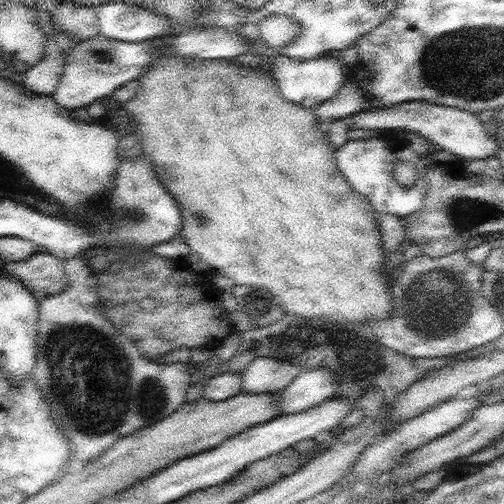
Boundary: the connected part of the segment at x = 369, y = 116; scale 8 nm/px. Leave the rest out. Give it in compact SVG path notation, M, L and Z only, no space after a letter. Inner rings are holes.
M425 100L409 101L395 104L388 108L376 108L364 110L351 117L349 130L364 128L364 130L406 130L425 136L430 143L438 144L443 150L448 150L459 161L480 160L495 156L499 146L494 134L490 134L484 126L484 122L478 119L478 114L464 110L462 108L449 107L443 104L434 104Z

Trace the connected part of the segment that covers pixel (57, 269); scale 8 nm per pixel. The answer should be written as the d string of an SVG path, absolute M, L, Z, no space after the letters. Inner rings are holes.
M43 251L30 256L24 262L2 263L2 266L8 275L26 285L26 289L40 302L68 288L64 264L66 262L60 258Z

